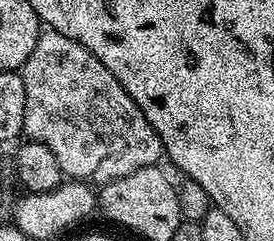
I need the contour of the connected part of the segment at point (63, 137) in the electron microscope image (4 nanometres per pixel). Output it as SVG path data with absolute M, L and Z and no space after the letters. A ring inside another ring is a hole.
M54 29L42 30L31 55L27 55L27 63L19 70L26 92L26 109L23 111L24 136L35 143L43 143L43 147L55 155L62 174L74 181L86 183L104 183L114 181L123 175L131 175L131 171L139 171L148 165L157 165L163 157L163 146L159 135L147 123L143 111L123 91L119 79L87 51L77 40L68 39L67 35L55 32Z

